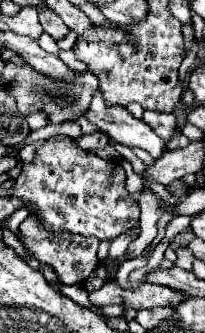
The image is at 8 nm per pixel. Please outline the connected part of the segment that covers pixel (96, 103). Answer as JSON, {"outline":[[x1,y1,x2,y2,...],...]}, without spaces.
{"outline":[[100,92,94,94,86,118,88,122,106,130,106,134,112,136,116,142,126,144,130,148,142,148,154,160,160,158,160,154,164,154,166,150,166,140,162,140,146,122,136,120,126,108,120,106,108,108]]}

